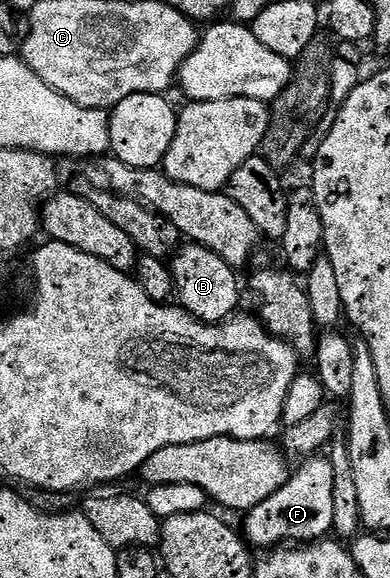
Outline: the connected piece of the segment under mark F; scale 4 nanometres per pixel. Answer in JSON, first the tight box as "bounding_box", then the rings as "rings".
{"bounding_box":[242,454,333,550],"rings":[[[316,454],[302,461],[303,469],[292,475],[281,490],[250,508],[242,517],[242,535],[252,549],[274,550],[288,542],[314,542],[333,532],[333,466],[328,457]]]}

